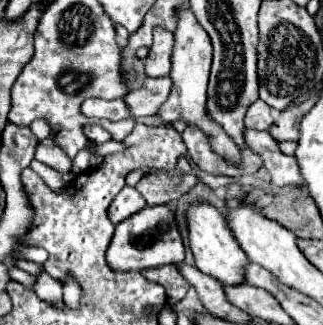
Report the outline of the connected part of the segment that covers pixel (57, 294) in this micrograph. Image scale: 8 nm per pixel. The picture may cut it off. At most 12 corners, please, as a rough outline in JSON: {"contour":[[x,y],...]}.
{"contour":[[39,274],[35,294],[55,308],[65,308],[61,282]]}

